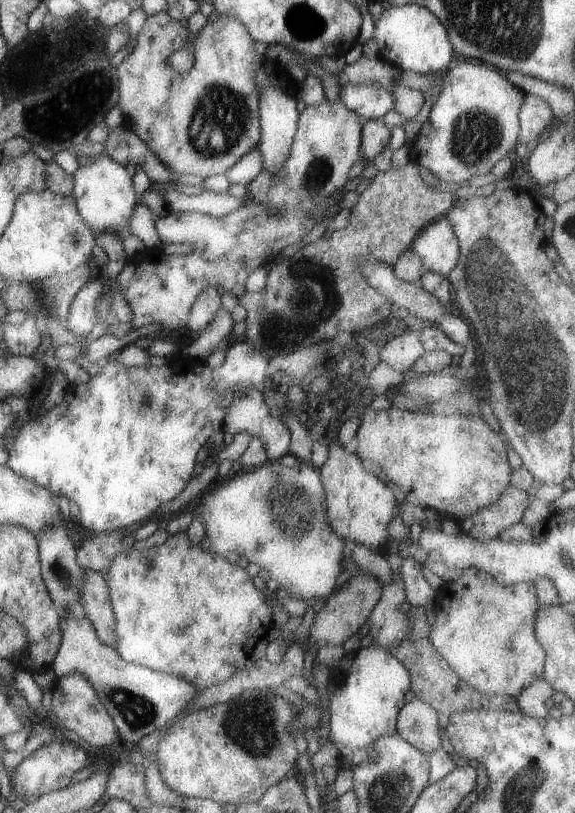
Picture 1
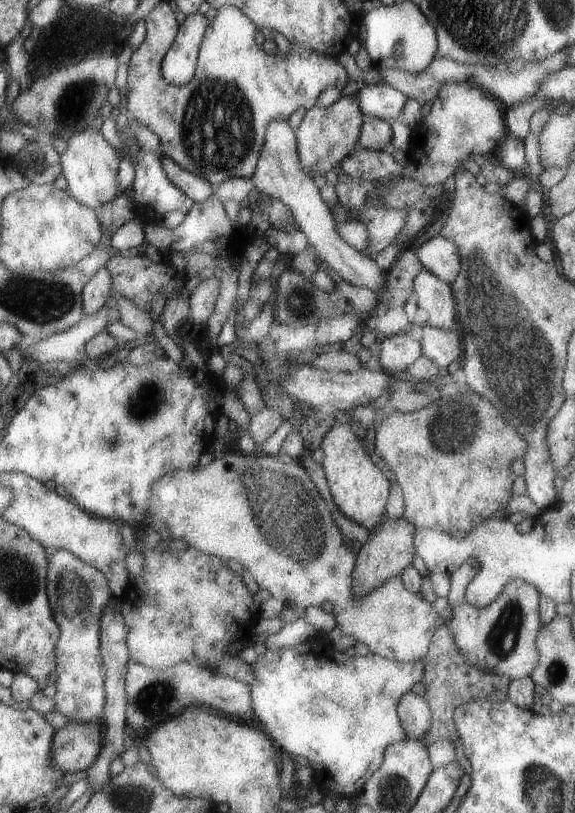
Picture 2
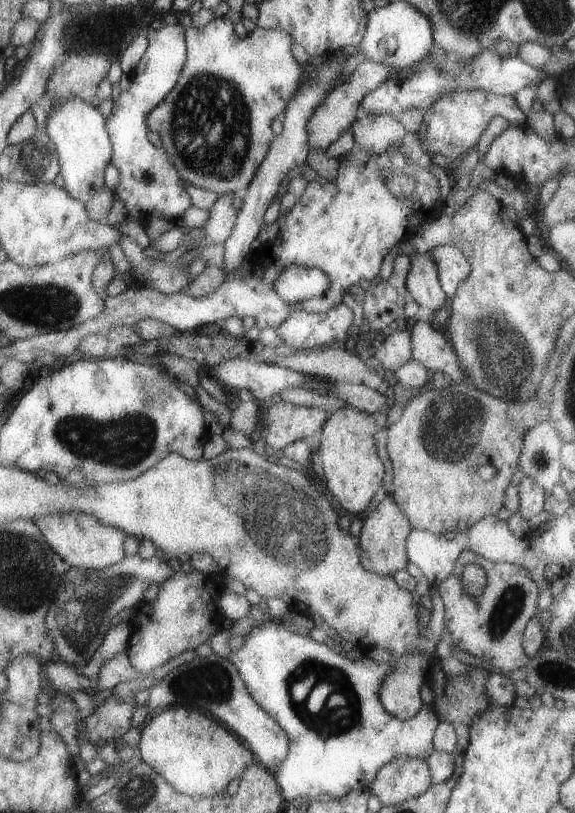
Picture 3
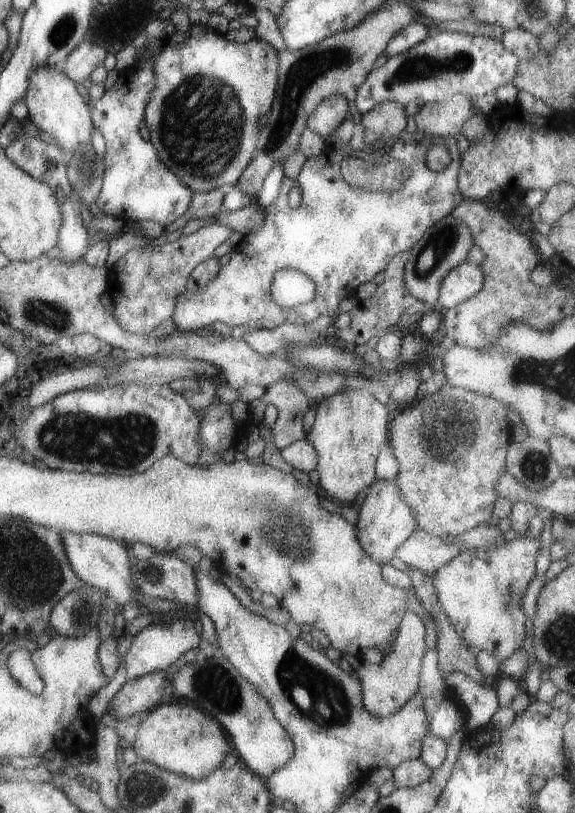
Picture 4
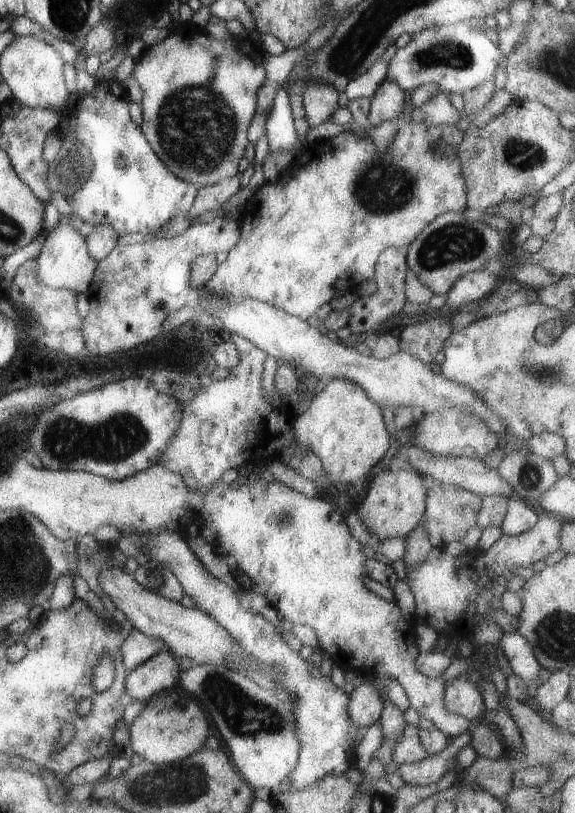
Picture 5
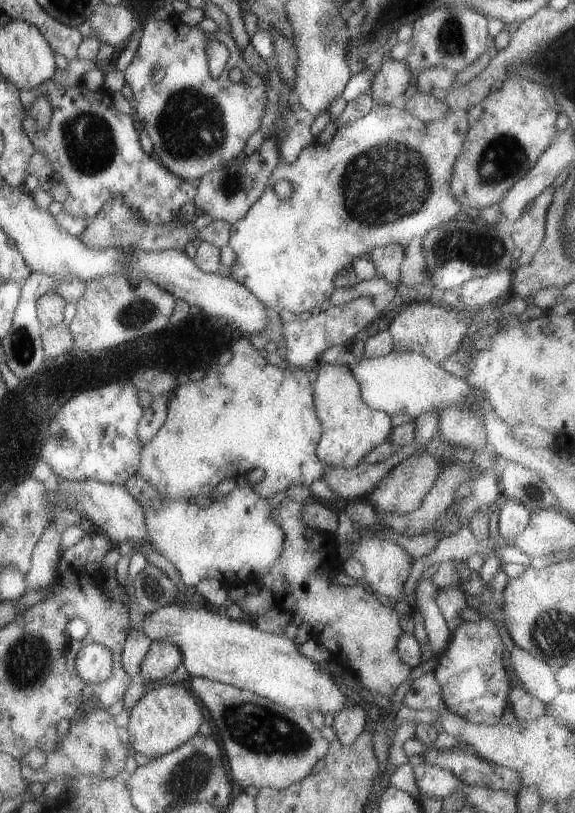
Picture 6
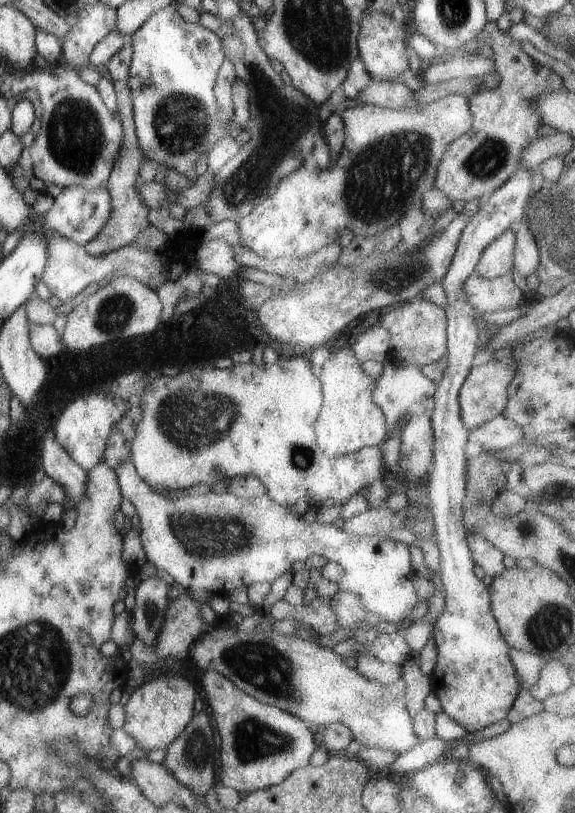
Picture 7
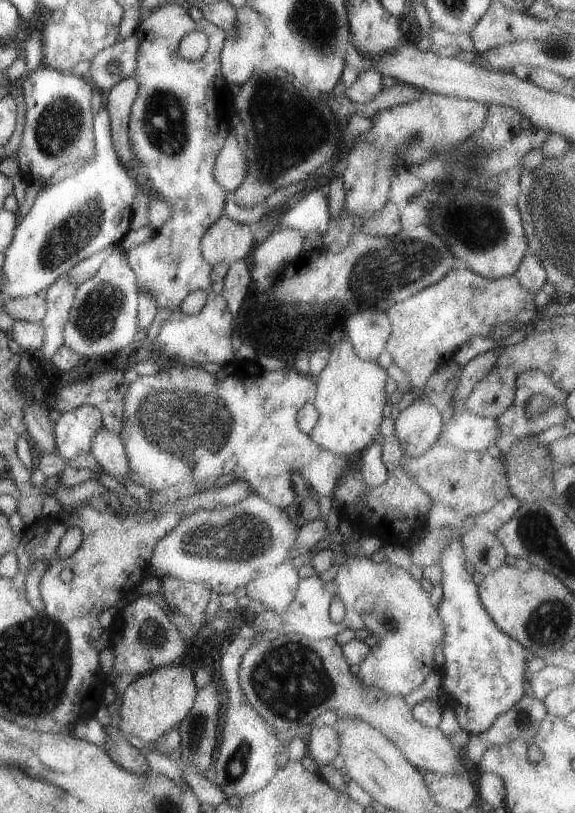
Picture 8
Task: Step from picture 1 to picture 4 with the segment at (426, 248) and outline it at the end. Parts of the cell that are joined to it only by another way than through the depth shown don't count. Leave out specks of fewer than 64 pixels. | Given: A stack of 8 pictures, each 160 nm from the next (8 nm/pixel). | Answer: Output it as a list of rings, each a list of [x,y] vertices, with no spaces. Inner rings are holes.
[[[467,262],[459,264],[455,270],[447,272],[438,290],[437,305],[445,310],[461,304],[463,300],[471,298],[483,286],[483,272],[478,266],[471,266]]]

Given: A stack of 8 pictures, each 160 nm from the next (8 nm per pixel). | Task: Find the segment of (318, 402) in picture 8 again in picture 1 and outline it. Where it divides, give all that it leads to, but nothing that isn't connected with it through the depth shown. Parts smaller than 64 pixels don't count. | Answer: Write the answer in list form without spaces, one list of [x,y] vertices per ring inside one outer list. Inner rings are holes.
[[[331,443],[325,462],[319,467],[320,483],[324,490],[326,522],[343,542],[382,550],[388,542],[387,524],[393,520],[398,502],[393,492],[378,477],[365,472],[359,458],[348,453],[340,444]]]

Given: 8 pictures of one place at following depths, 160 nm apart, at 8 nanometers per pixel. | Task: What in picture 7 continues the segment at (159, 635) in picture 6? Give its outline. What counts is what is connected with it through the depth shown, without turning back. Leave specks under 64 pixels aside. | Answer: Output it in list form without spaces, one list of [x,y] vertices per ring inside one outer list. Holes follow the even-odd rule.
[[[209,627],[192,642],[189,656],[195,666],[206,671],[215,671],[249,696],[266,705],[273,705],[280,711],[288,712],[309,725],[318,727],[331,723],[344,724],[361,746],[380,748],[401,755],[406,754],[418,742],[412,718],[404,703],[404,682],[399,679],[388,685],[363,678],[355,669],[345,666],[343,658],[335,651],[313,642],[307,642],[295,635],[277,635],[239,631],[235,627]]]

